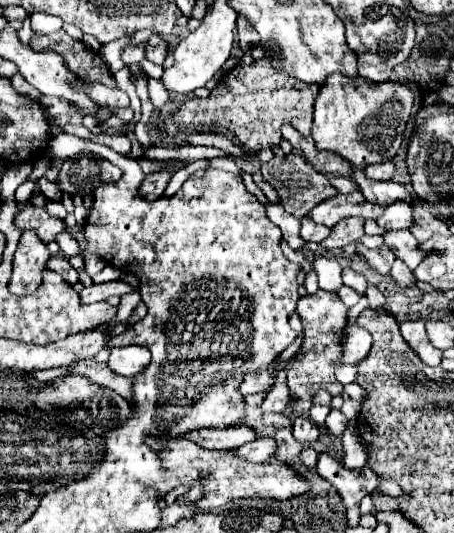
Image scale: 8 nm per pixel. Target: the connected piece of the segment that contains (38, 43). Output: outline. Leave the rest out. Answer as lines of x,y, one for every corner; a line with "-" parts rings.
63,29
53,35
33,36
29,45
35,51
51,49
51,51
59,53
65,59
65,65
69,67
69,71
77,73
83,81
89,81
89,83
99,81
107,87
115,87
115,79
111,77
101,55
97,51
91,51
89,47
85,47
81,41
73,41

